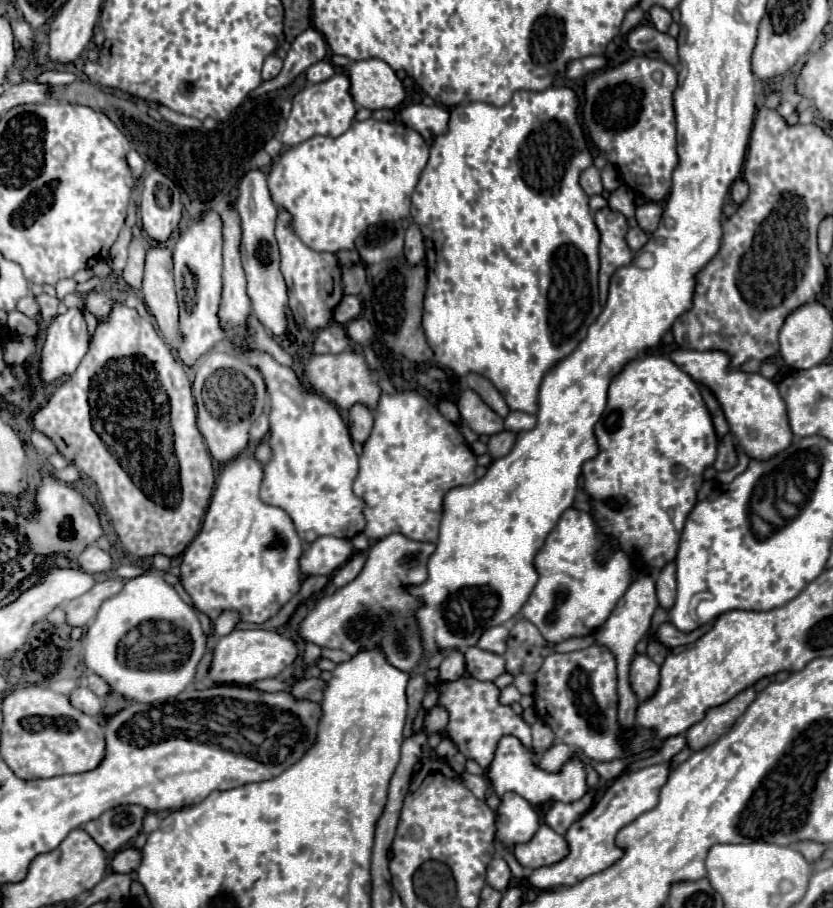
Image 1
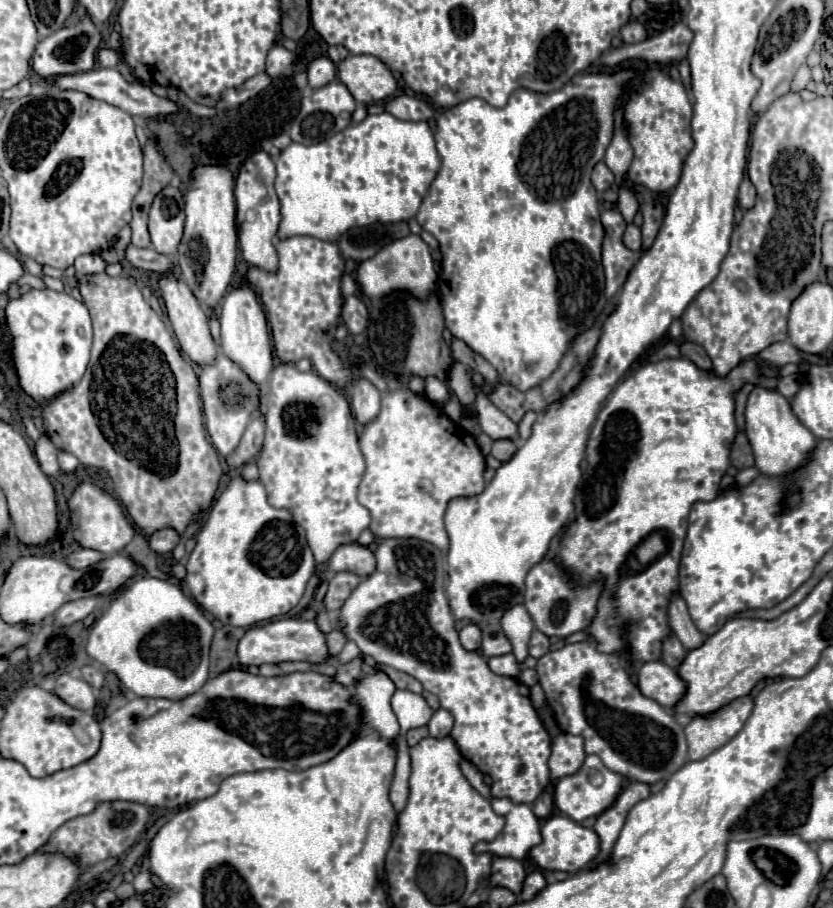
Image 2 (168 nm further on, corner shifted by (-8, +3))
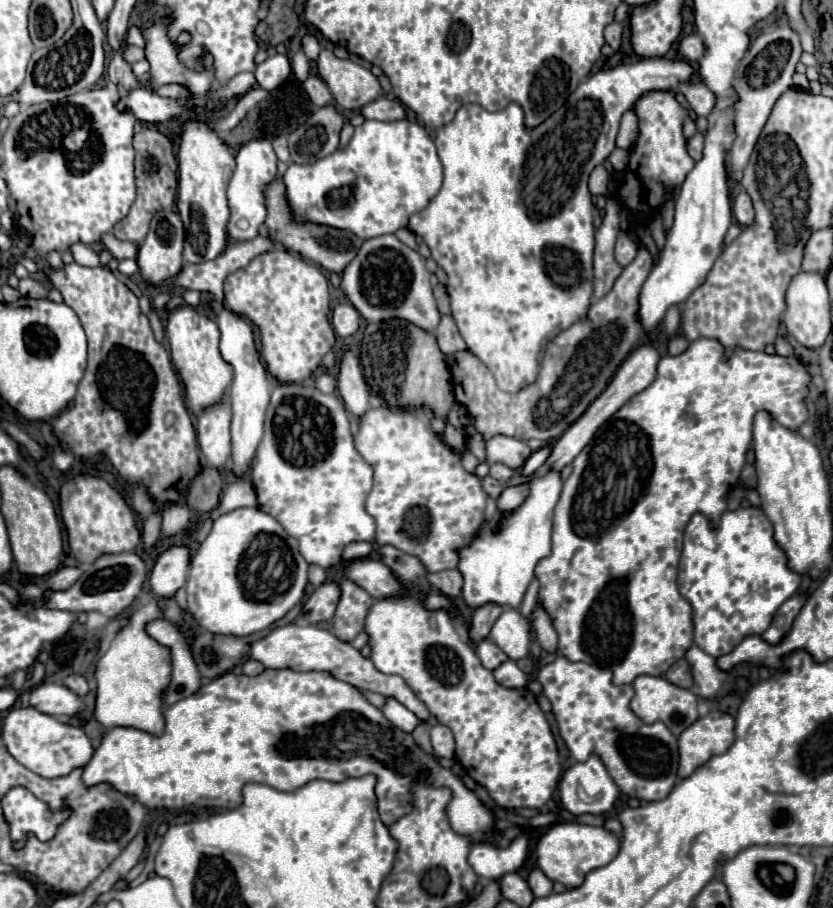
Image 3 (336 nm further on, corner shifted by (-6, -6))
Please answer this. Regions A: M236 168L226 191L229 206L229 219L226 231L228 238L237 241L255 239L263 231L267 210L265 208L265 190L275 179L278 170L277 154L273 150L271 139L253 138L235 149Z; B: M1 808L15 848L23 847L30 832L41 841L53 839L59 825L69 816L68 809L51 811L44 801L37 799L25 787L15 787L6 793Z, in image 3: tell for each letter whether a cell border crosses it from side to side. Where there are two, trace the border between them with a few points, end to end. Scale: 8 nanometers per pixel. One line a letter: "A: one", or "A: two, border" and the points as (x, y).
A: one
B: one

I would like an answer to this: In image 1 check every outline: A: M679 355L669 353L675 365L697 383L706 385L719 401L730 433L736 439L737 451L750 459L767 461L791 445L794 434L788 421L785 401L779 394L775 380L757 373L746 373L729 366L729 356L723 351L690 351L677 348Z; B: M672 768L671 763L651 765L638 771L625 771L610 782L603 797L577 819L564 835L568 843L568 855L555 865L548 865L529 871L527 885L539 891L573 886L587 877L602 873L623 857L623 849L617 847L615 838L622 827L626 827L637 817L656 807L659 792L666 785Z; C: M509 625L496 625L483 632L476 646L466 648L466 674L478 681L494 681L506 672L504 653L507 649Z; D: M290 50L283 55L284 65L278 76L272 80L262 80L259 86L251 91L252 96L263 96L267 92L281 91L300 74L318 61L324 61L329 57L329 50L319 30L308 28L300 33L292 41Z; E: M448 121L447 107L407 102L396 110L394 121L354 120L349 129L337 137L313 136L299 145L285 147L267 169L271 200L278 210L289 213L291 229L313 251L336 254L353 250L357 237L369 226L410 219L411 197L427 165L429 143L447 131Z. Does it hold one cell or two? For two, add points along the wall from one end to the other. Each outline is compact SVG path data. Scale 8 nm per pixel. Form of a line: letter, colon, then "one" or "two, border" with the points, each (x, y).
A: one
B: one
C: two, border (476, 646), (490, 651), (503, 655)
D: one
E: two, border (395, 120), (414, 128), (428, 143)

